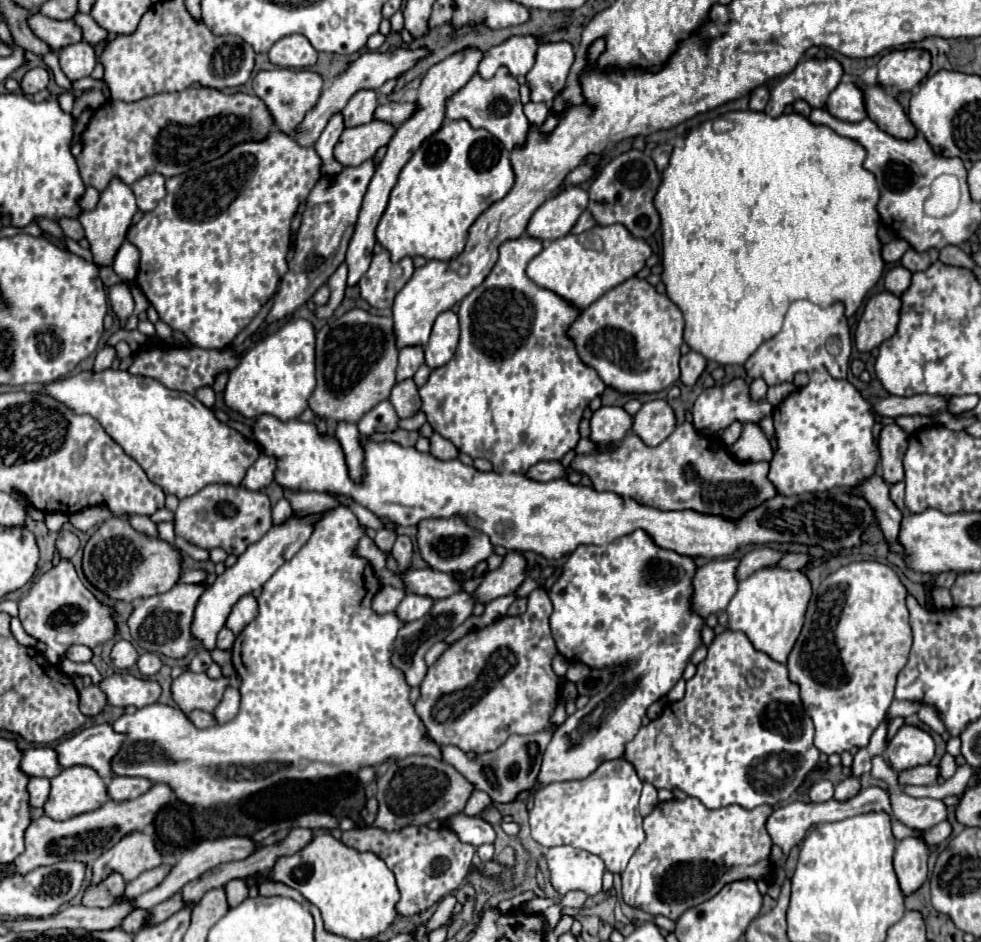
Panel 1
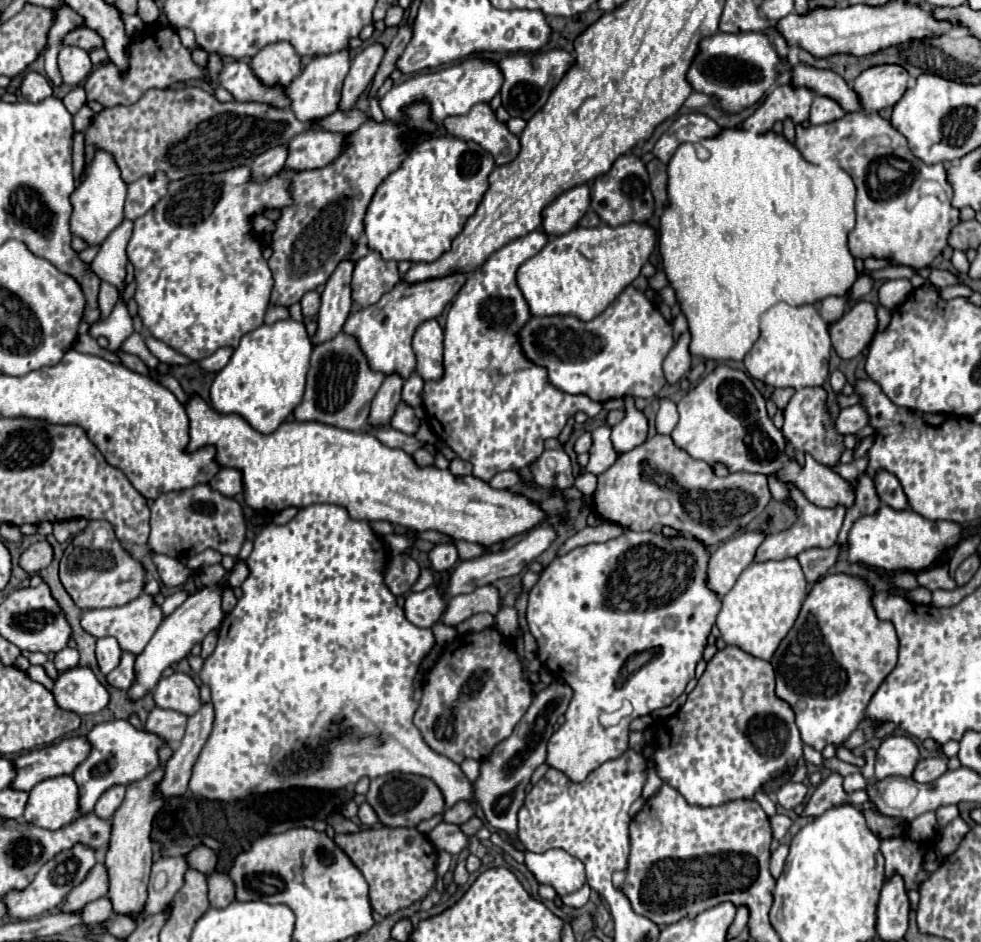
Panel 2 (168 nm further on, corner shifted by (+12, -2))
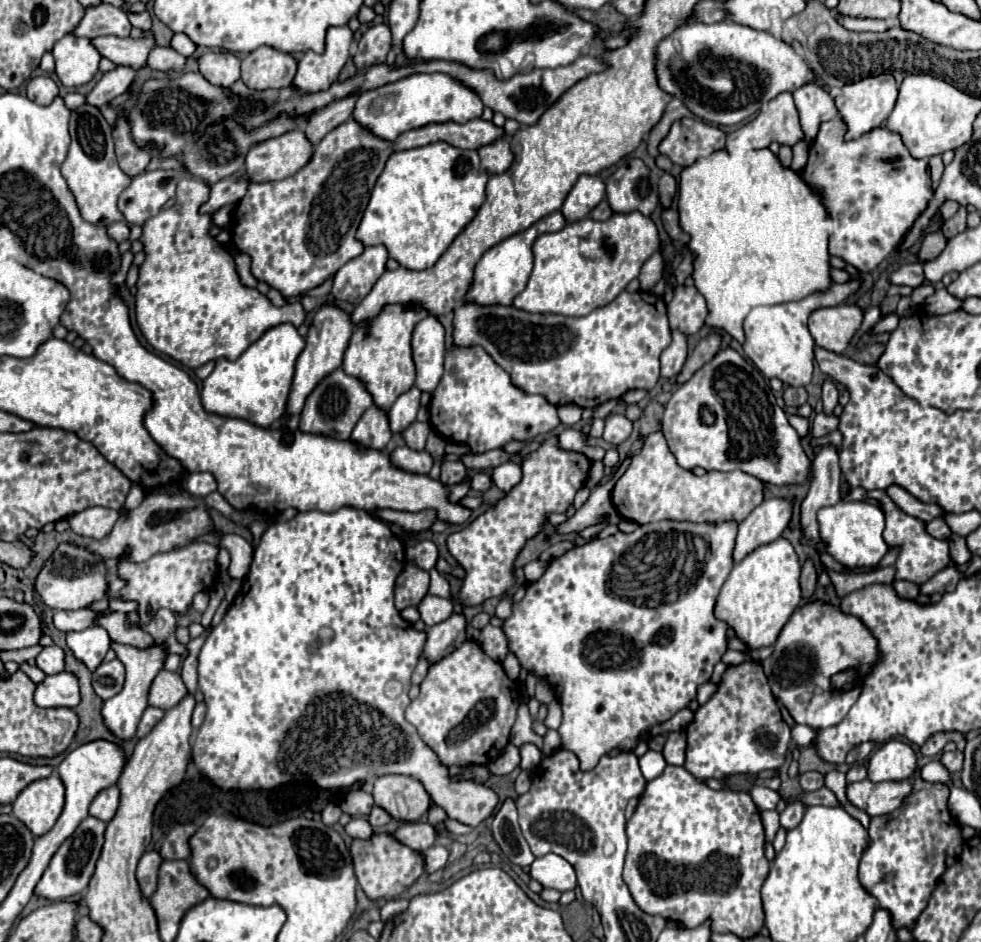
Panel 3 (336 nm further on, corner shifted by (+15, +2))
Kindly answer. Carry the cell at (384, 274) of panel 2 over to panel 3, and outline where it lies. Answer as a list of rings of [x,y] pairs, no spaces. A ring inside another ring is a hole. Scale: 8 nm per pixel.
[[[367,246],[357,260],[351,260],[341,268],[333,278],[331,294],[339,302],[361,302],[377,282],[377,278],[385,272],[387,250],[385,246]]]

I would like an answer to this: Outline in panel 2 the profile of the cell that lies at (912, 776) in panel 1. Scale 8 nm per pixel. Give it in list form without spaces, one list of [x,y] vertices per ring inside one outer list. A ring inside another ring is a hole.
[[[938,756],[920,760],[920,762],[916,764],[916,770],[914,770],[912,778],[914,778],[916,782],[932,782],[932,780],[936,780],[938,776],[942,776],[944,772],[948,772],[946,764],[948,764],[948,760],[946,760],[946,758],[938,758]]]

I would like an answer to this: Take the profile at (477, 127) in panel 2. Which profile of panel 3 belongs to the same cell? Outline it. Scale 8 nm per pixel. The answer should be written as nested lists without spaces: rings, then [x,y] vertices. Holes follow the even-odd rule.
[[[495,140],[493,144],[479,148],[479,156],[481,168],[487,170],[489,174],[503,174],[513,162],[513,154],[507,140]]]

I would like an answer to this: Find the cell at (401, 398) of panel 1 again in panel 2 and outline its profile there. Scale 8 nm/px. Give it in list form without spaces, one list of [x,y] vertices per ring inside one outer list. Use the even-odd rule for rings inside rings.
[[[402,400],[398,404],[398,408],[396,408],[390,424],[392,424],[392,428],[396,428],[396,430],[400,430],[404,434],[414,434],[418,430],[416,416],[414,416],[414,408]]]

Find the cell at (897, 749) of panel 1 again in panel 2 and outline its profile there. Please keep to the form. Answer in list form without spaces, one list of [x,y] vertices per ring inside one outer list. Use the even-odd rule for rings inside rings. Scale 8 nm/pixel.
[[[888,736],[882,740],[876,752],[876,778],[882,780],[886,776],[912,776],[916,762],[920,760],[918,746],[908,736]]]

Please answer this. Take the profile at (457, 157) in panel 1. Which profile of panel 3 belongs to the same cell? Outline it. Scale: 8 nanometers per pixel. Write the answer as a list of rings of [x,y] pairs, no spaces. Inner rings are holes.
[[[429,144],[425,148],[393,152],[371,192],[371,200],[357,228],[357,240],[363,246],[383,244],[389,256],[397,260],[403,268],[427,270],[441,258],[441,254],[449,248],[455,236],[475,218],[479,206],[485,200],[487,180],[489,174],[481,170],[479,154],[475,150],[461,150],[449,144]]]

